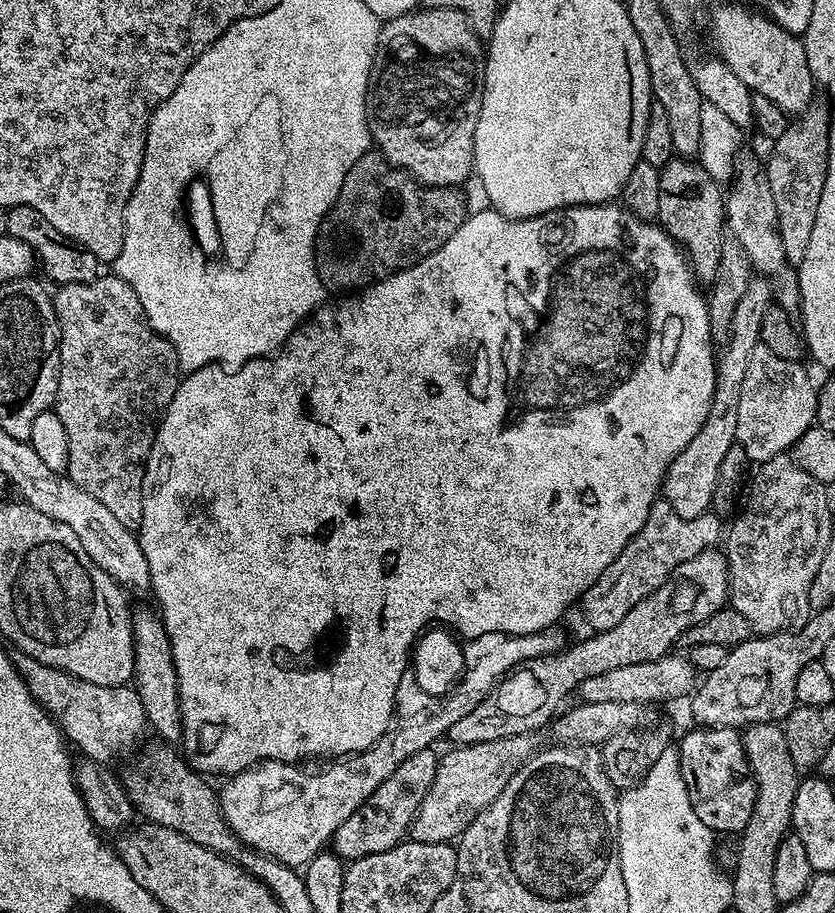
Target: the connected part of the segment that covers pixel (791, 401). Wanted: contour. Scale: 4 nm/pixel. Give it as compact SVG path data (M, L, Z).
M758 346L750 354L750 363L746 366L746 378L742 378L742 394L738 398L738 430L736 444L744 447L744 452L755 462L763 462L787 453L792 445L806 434L806 430L816 424L817 385L812 385L803 363L780 358L763 346Z

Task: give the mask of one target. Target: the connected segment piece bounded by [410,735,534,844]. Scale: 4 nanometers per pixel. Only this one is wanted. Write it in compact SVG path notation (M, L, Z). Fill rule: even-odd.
M531 735L527 736L503 736L500 740L491 740L481 744L465 744L453 747L453 752L448 752L445 756L441 755L436 761L434 770L434 782L430 782L430 790L426 790L426 798L422 798L422 806L414 818L410 829L411 839L418 842L434 842L435 844L446 844L455 841L460 833L468 827L469 822L482 811L488 808L494 798L502 794L506 782L521 764L533 755Z

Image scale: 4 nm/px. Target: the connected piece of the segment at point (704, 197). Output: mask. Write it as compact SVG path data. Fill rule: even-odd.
M674 158L669 164L664 165L664 167L660 169L660 185L658 186L658 223L686 253L686 259L692 269L692 275L700 282L703 282L703 280L704 282L711 282L718 274L718 262L722 254L722 242L726 235L726 196L723 191L720 193L720 188L721 185L713 180L710 174L706 174L706 170L703 166L692 158Z

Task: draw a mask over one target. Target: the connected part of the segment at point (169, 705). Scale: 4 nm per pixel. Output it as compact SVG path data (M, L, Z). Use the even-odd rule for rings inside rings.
M140 608L132 615L132 641L134 642L134 660L132 675L136 693L142 698L147 723L156 730L164 742L176 742L181 739L180 695L178 694L178 674L172 657L170 638L164 629L164 621L155 611Z

